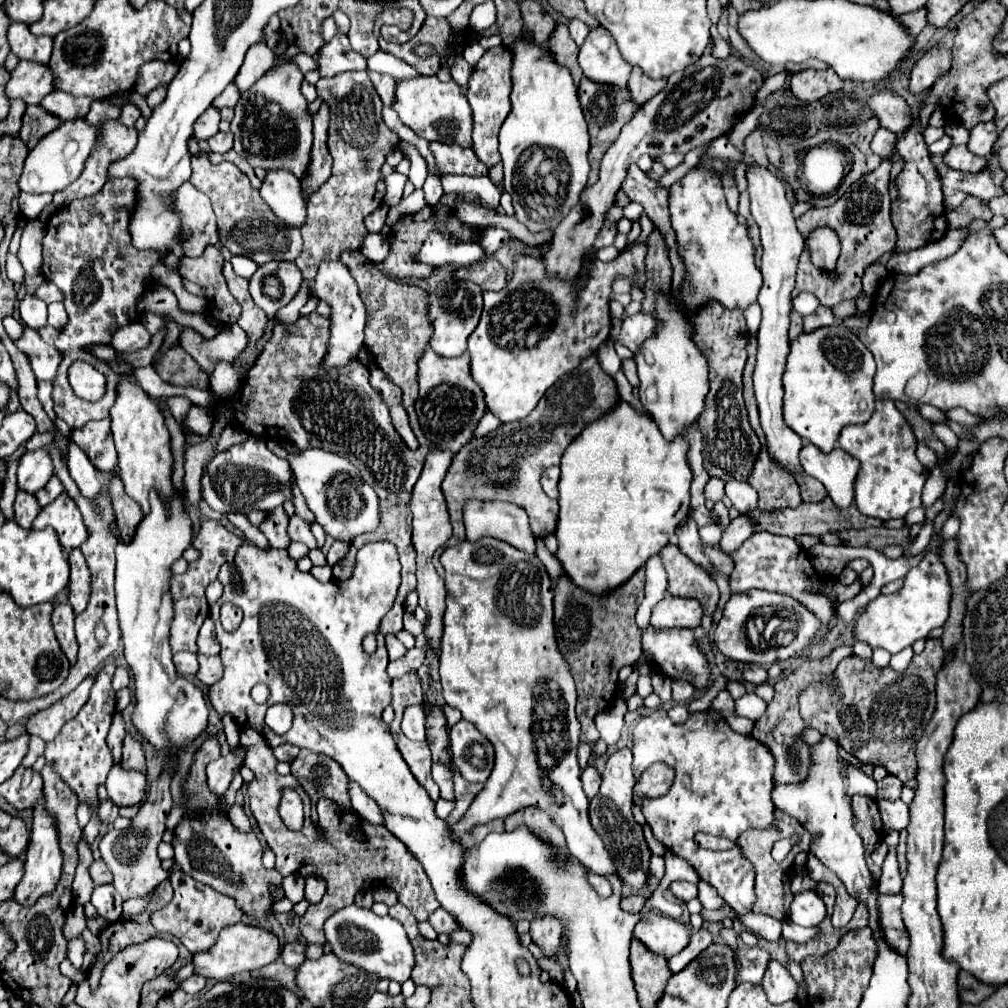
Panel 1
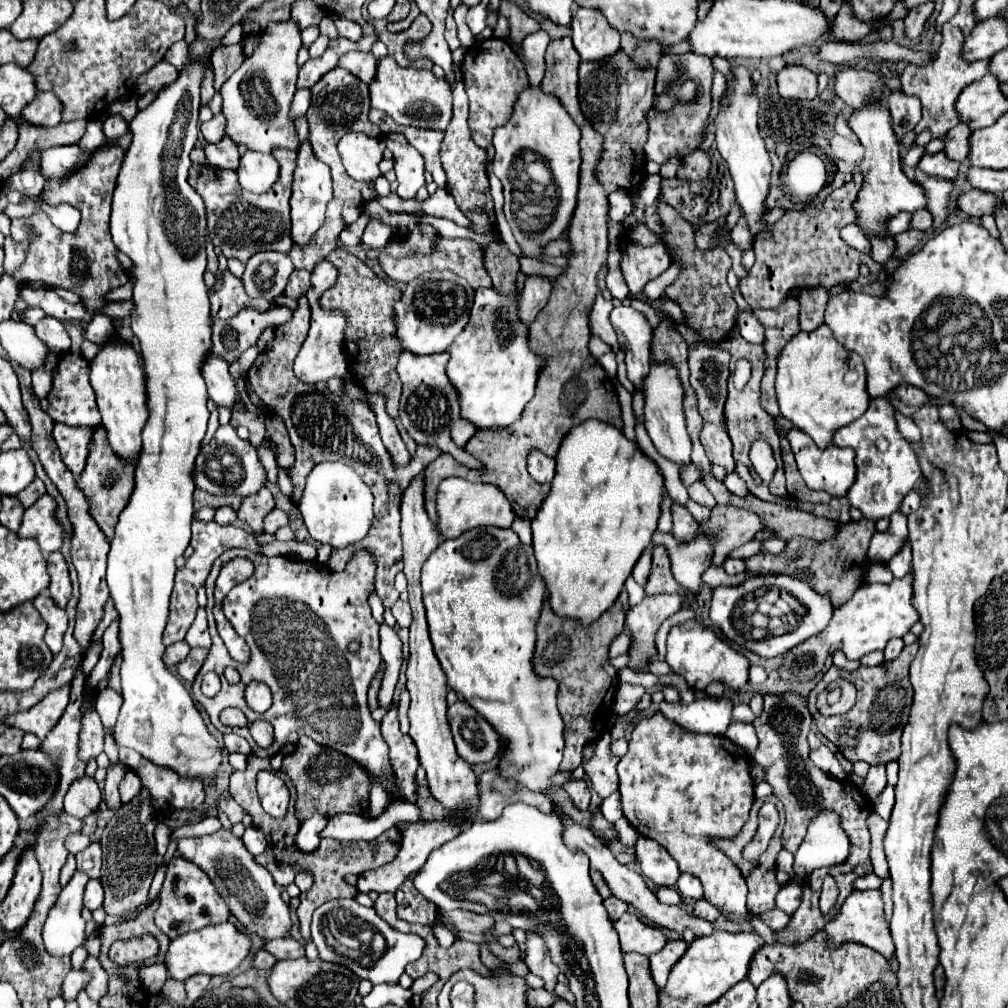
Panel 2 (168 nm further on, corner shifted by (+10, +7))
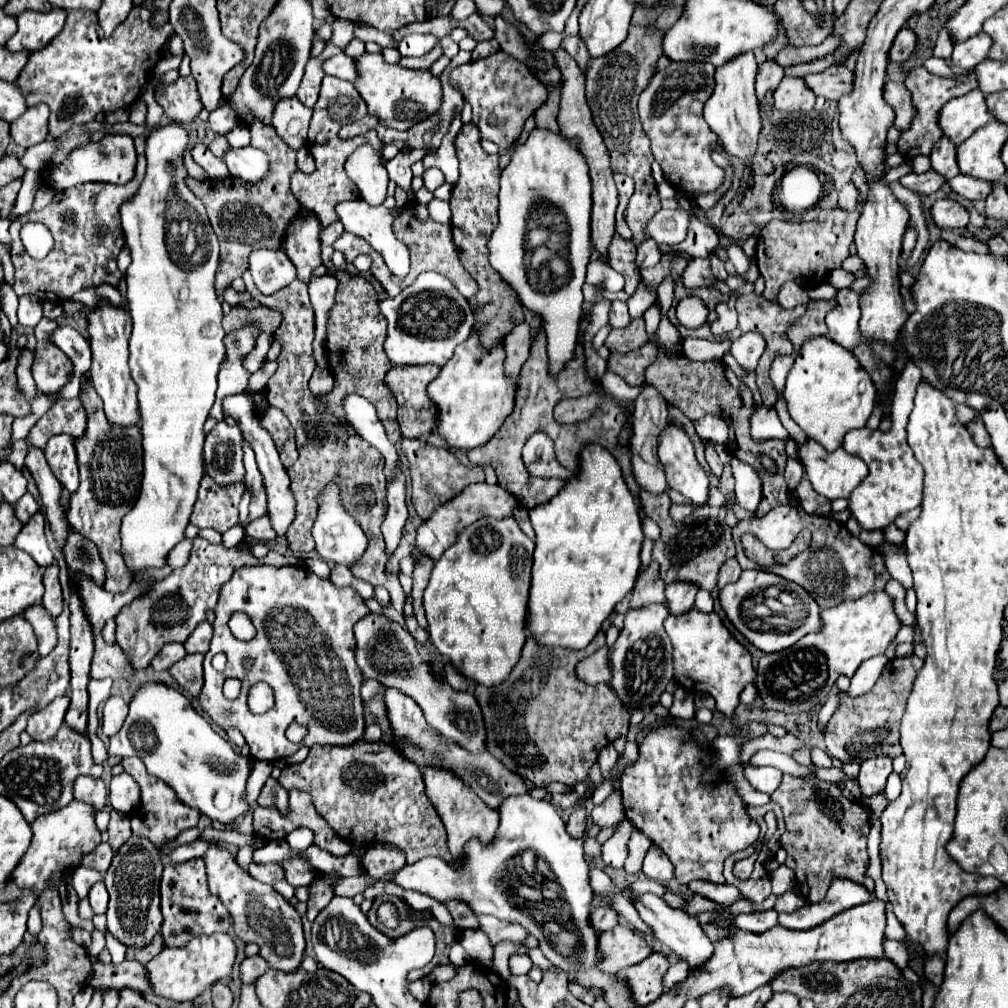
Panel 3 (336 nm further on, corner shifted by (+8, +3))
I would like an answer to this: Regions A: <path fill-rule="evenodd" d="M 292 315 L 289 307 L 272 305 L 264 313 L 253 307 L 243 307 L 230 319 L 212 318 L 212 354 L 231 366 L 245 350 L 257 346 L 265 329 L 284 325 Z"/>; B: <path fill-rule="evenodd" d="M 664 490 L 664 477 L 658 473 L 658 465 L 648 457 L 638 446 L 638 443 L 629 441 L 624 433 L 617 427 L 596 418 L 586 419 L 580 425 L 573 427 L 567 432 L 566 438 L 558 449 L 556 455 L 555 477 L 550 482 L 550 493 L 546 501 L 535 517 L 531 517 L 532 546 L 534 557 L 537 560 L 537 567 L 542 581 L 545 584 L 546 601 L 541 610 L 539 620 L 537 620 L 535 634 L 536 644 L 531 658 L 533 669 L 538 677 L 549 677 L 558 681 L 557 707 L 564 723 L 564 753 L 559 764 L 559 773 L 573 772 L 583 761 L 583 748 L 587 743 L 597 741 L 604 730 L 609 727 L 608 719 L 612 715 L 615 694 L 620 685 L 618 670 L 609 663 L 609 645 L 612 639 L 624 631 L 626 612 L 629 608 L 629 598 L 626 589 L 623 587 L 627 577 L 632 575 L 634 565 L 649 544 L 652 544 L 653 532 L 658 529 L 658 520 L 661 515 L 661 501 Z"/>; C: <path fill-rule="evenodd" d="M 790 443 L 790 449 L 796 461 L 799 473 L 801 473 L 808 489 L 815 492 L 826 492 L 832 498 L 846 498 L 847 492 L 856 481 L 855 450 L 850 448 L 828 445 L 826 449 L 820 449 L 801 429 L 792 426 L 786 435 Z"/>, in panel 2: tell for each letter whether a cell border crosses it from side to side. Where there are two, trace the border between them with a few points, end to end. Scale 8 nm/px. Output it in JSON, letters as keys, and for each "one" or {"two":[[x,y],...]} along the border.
{"A":"one","B":{"two":[[623,587],[617,598],[588,625],[556,614],[548,605],[547,600]]},"C":"one"}

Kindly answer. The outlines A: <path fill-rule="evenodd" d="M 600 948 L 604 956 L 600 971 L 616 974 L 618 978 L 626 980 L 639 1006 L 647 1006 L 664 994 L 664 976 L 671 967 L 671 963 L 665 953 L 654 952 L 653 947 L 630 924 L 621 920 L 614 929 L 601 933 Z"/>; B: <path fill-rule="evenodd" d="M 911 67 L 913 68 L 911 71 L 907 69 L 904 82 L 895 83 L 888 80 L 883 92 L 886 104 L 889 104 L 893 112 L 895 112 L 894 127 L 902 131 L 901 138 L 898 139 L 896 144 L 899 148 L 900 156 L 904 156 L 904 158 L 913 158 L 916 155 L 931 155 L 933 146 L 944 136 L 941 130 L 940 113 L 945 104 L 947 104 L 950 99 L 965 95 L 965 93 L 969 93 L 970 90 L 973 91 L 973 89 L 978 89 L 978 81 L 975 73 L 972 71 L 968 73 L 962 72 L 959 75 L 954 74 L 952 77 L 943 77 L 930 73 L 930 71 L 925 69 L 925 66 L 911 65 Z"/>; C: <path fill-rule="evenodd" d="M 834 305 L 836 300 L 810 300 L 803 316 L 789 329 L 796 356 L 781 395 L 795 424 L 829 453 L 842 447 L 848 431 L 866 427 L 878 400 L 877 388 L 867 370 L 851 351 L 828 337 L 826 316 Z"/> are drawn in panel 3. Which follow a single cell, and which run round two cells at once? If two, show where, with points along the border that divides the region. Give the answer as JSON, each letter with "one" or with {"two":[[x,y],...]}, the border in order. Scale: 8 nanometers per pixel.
{"A":{"two":[[654,952],[636,964],[621,968],[615,973]]},"B":{"two":[[904,82],[904,86],[910,92],[916,115],[910,126],[902,132]]},"C":{"two":[[827,336],[821,334],[807,338],[795,353]]}}

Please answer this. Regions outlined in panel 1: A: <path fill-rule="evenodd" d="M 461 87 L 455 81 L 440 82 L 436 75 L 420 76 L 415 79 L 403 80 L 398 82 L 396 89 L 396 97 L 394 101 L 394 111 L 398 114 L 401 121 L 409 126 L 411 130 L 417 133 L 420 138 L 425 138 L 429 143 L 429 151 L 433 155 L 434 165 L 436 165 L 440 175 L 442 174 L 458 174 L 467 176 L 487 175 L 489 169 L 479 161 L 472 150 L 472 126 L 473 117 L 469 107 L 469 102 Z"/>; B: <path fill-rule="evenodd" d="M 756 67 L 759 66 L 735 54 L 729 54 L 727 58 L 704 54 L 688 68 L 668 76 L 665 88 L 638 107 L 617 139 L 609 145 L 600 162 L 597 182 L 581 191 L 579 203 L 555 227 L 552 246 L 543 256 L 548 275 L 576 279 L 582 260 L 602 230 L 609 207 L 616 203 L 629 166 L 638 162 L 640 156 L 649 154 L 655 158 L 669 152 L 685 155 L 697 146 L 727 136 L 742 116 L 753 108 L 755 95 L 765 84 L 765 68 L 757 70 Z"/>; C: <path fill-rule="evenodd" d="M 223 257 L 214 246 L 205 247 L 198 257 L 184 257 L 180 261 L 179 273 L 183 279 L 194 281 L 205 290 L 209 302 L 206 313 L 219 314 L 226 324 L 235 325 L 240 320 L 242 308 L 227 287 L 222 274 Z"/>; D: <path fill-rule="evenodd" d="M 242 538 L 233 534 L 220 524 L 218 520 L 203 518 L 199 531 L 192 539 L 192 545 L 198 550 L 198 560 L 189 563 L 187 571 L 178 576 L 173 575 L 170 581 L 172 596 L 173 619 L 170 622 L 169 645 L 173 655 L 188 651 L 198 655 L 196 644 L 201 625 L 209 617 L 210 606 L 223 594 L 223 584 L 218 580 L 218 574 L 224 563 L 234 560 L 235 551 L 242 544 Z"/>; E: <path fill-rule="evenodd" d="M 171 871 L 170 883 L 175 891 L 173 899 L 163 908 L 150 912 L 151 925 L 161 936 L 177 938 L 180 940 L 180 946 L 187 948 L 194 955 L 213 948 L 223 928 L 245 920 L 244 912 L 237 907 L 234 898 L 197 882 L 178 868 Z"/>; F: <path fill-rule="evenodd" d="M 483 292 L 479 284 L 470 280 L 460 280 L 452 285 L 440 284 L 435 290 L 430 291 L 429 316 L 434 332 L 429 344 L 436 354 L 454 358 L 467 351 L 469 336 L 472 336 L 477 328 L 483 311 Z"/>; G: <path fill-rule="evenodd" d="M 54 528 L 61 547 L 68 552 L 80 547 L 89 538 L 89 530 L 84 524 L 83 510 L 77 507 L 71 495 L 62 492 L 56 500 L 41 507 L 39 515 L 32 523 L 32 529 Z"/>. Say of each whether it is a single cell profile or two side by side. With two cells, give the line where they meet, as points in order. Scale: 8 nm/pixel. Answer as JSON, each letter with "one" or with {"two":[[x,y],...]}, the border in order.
{"A":{"two":[[430,143],[433,140],[439,140],[446,143],[457,143],[463,148],[470,146]]},"B":"one","C":"one","D":{"two":[[217,579],[204,591],[206,601],[210,605]]},"E":"one","F":"one","G":"one"}

